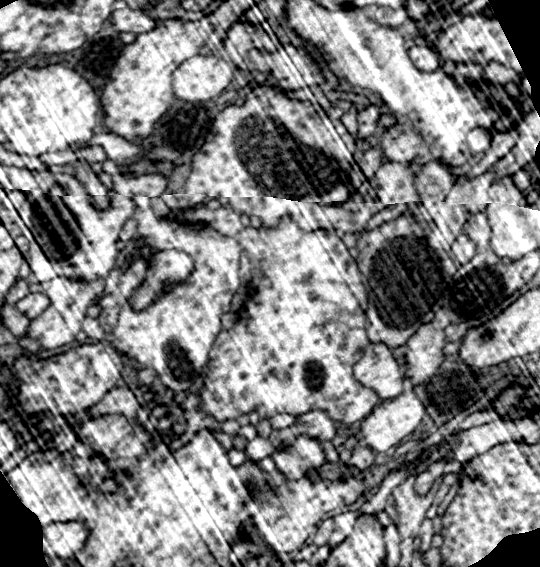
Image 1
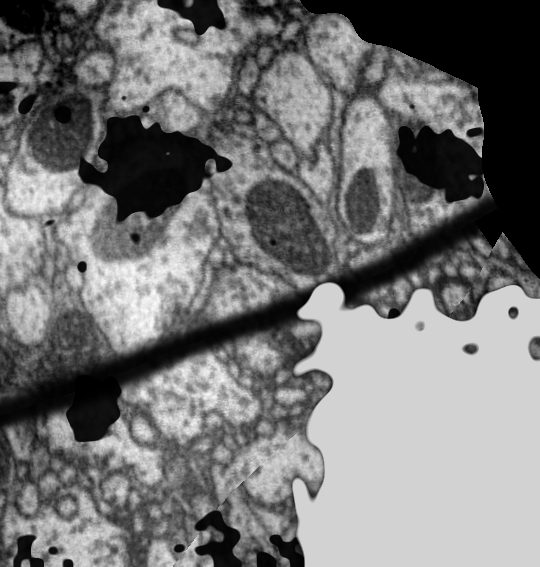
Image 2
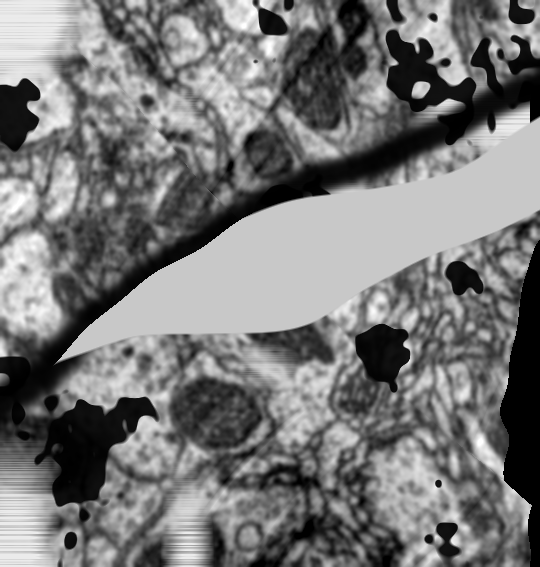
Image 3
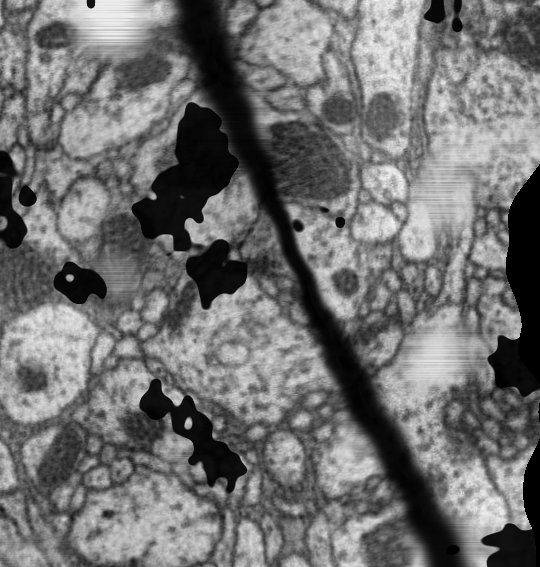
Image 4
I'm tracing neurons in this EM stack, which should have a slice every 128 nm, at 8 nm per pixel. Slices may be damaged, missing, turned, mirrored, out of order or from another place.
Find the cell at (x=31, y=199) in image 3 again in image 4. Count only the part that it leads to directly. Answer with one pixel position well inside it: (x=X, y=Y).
(x=122, y=108)

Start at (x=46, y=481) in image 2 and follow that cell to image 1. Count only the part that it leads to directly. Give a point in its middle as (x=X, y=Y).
(x=2, y=238)

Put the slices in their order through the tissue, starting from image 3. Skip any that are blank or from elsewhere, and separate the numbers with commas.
3, 1, 4, 2

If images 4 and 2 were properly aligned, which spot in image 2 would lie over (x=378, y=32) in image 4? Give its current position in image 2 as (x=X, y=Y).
(x=360, y=89)

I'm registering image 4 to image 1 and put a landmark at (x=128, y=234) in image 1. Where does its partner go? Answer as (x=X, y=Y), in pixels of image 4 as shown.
(x=162, y=370)

